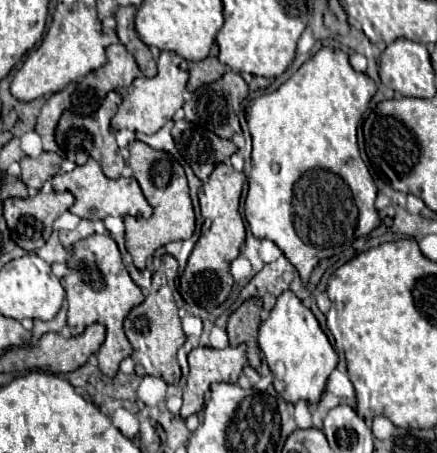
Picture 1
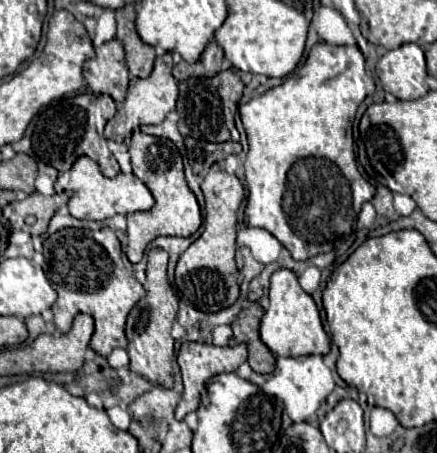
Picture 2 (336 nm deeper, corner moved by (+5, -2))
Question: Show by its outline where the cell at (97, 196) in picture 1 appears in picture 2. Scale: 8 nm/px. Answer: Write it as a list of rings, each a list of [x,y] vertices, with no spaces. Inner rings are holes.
[[[80,157],[72,165],[72,169],[59,175],[54,184],[54,189],[56,193],[61,193],[64,190],[72,191],[72,197],[68,201],[68,211],[76,219],[102,221],[102,219],[114,217],[118,213],[128,215],[128,213],[136,213],[136,211],[148,211],[154,205],[152,193],[136,175],[118,173],[116,177],[108,179],[100,173],[98,163],[92,161],[90,157]]]

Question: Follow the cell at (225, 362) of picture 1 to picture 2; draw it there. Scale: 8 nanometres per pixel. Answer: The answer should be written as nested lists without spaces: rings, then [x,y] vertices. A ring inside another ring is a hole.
[[[184,341],[180,351],[178,351],[178,365],[182,371],[182,379],[184,379],[184,393],[182,393],[182,401],[176,407],[176,419],[182,421],[186,413],[196,411],[200,405],[200,387],[206,385],[206,381],[218,373],[228,373],[228,371],[236,371],[248,357],[248,349],[244,343],[236,345],[236,347],[216,347],[216,345],[208,345],[208,343],[192,343],[192,341]]]

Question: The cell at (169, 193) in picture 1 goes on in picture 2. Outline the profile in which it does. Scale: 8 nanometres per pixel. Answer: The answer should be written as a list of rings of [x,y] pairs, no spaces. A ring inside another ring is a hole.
[[[136,131],[132,135],[128,153],[132,157],[134,175],[150,189],[150,193],[156,199],[156,205],[150,211],[128,215],[126,257],[130,259],[130,263],[138,263],[144,255],[146,245],[150,241],[154,241],[156,237],[160,237],[160,235],[176,235],[176,237],[194,235],[200,229],[202,215],[200,215],[200,207],[198,207],[194,193],[186,185],[182,157],[170,139],[160,139],[160,137],[152,137],[152,135],[146,135],[142,131]]]

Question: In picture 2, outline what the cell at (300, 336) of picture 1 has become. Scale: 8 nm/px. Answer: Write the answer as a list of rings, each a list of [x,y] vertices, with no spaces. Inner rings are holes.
[[[278,269],[270,277],[270,307],[260,323],[260,337],[276,357],[328,355],[330,339],[322,327],[314,299],[302,291],[298,277],[288,269]]]

